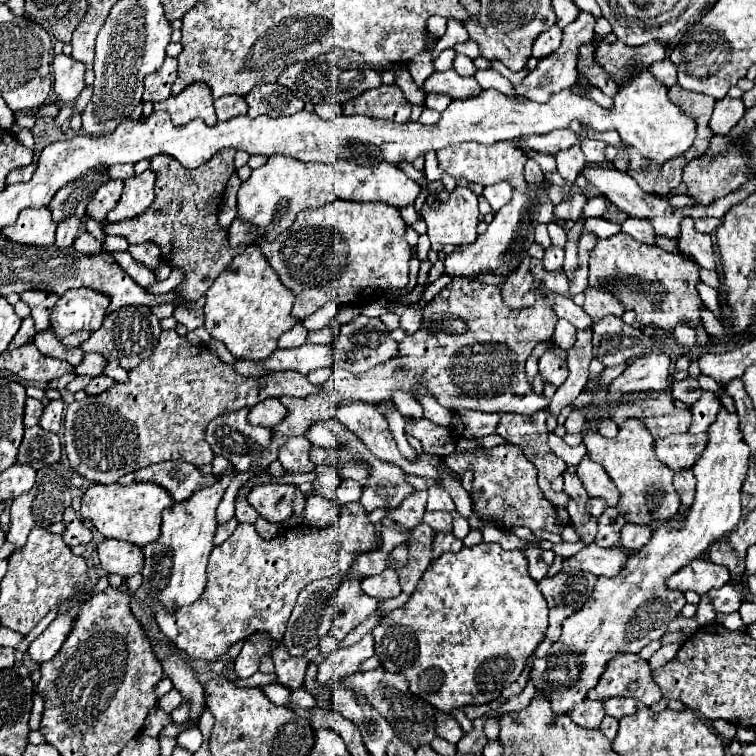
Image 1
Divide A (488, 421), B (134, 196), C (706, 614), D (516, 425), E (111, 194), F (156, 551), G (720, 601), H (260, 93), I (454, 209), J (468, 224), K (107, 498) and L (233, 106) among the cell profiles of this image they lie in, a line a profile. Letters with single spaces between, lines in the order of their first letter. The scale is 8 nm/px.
A
B
C
D
E
F
G
H
I J
K
L

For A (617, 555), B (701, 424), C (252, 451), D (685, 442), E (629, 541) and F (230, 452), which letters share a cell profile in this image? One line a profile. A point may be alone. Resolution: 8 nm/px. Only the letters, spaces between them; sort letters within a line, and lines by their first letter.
A
B
C F
D
E

